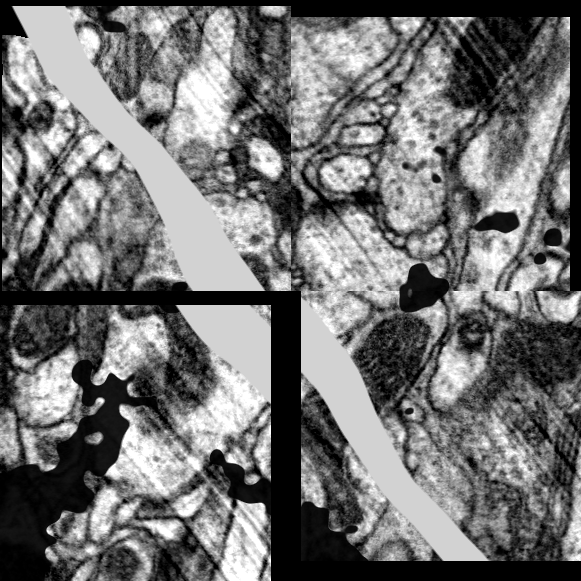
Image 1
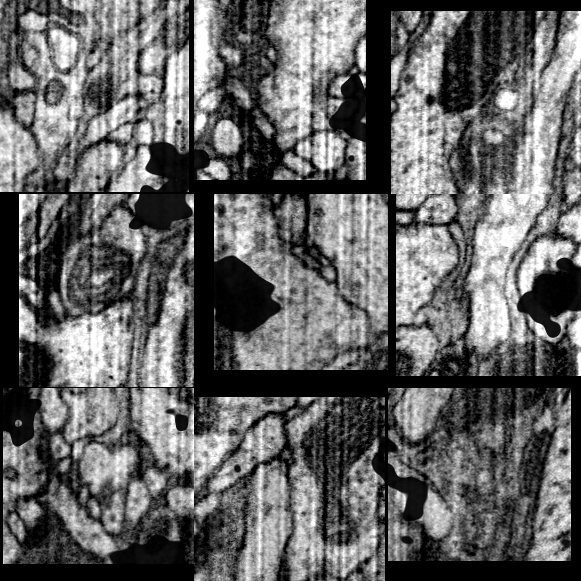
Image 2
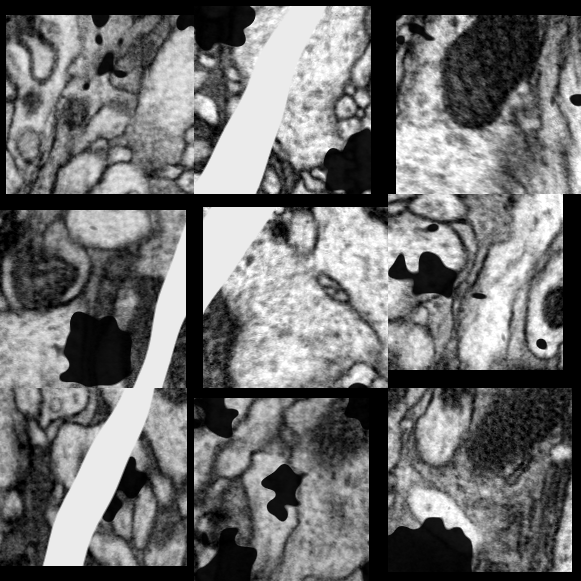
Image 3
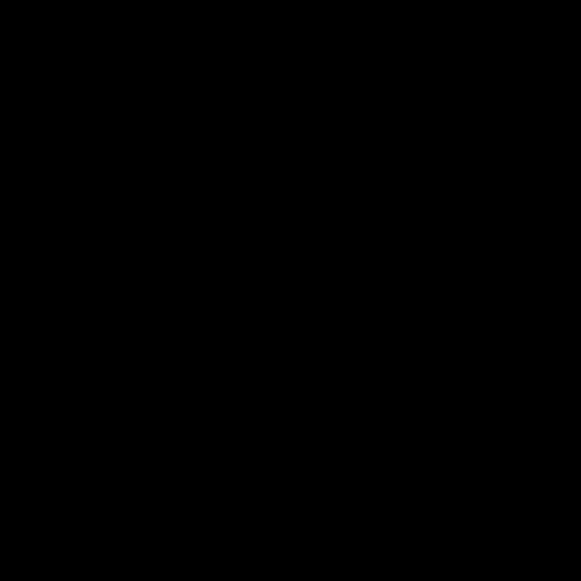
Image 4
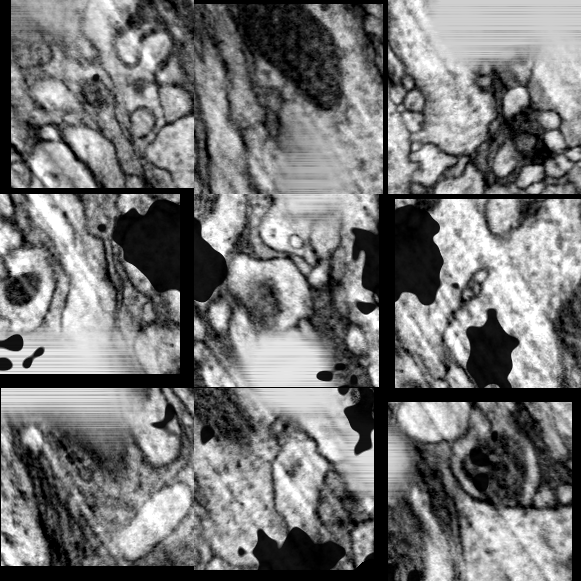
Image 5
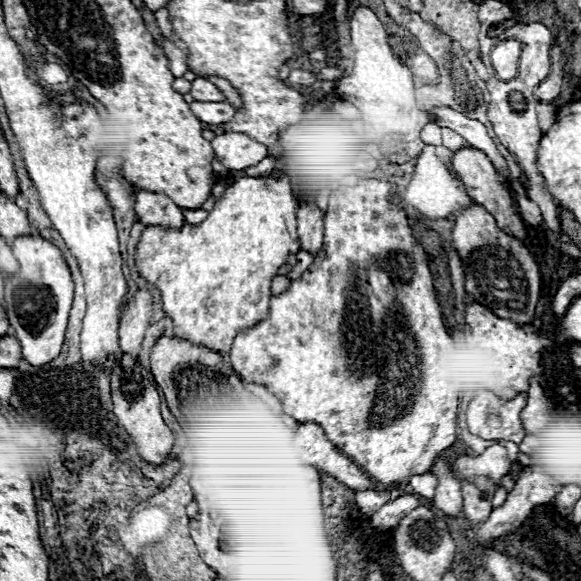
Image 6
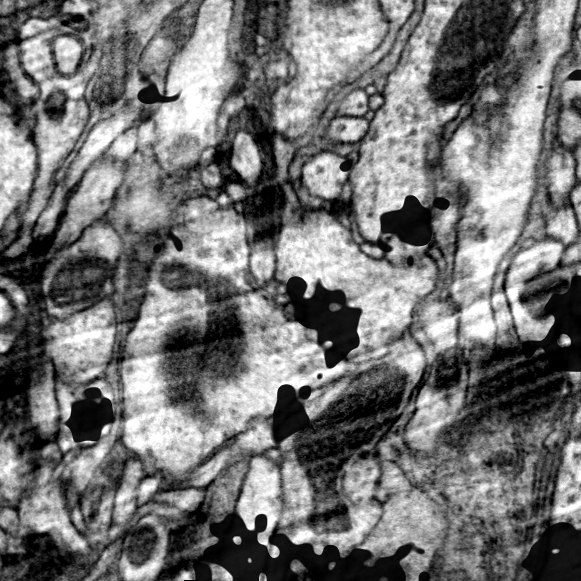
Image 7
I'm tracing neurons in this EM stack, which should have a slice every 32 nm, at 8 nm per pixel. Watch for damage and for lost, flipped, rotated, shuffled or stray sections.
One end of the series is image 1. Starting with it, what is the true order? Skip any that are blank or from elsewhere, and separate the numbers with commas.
1, 7, 6, 2, 3, 5

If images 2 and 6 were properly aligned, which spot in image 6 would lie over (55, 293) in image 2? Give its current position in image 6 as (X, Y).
(542, 295)

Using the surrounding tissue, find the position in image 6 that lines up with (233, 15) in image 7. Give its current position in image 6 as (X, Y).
(349, 35)

